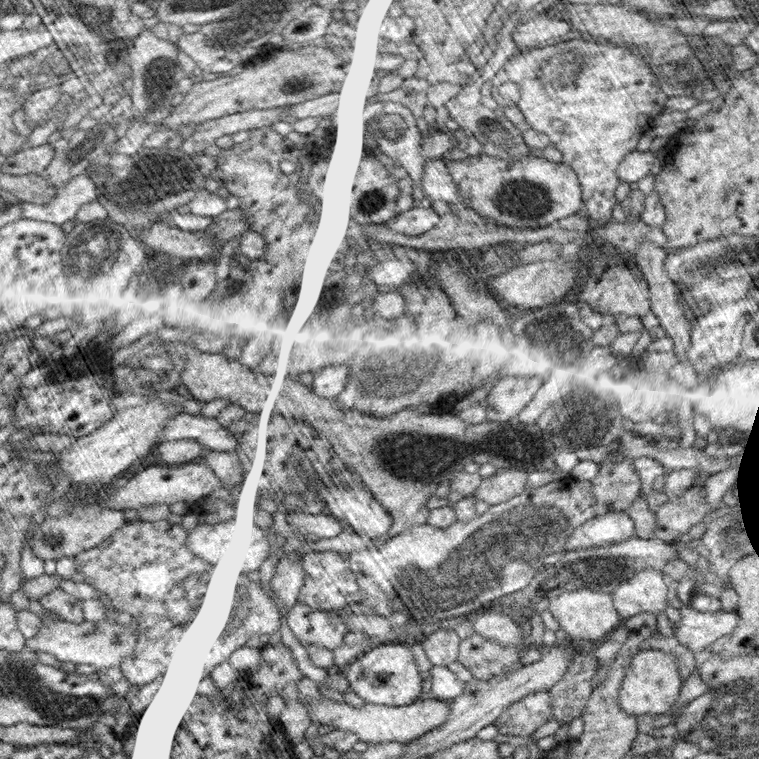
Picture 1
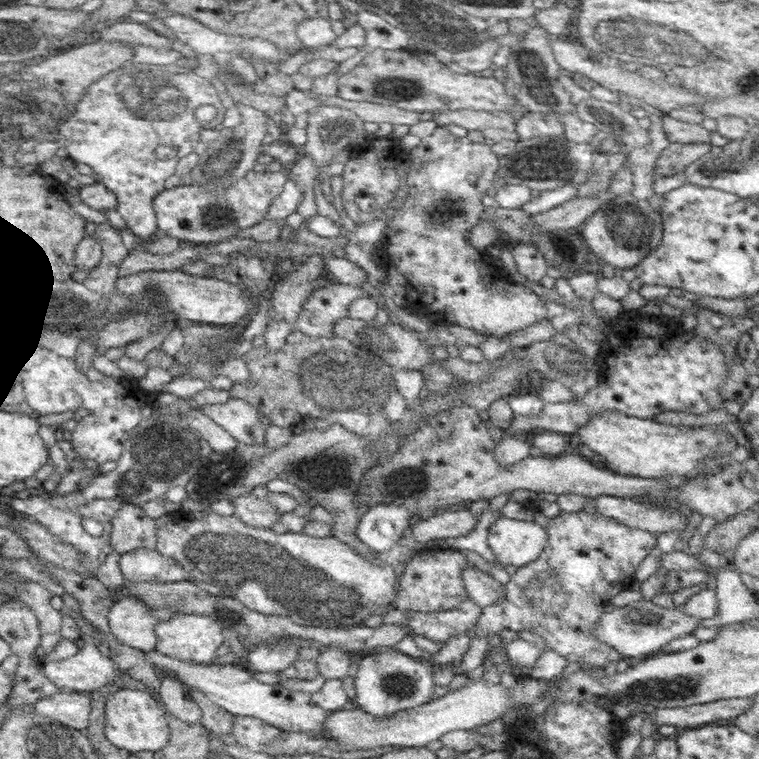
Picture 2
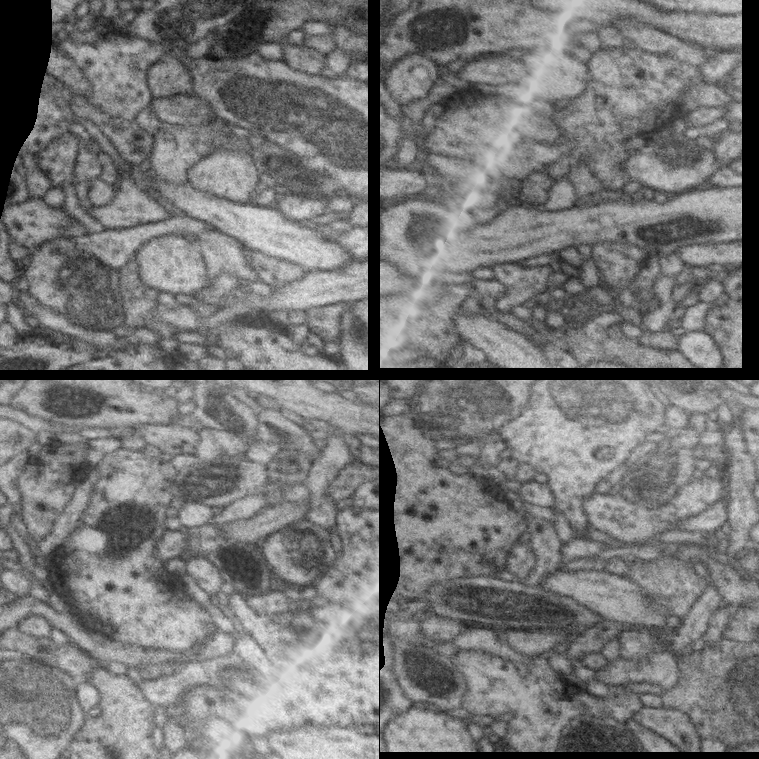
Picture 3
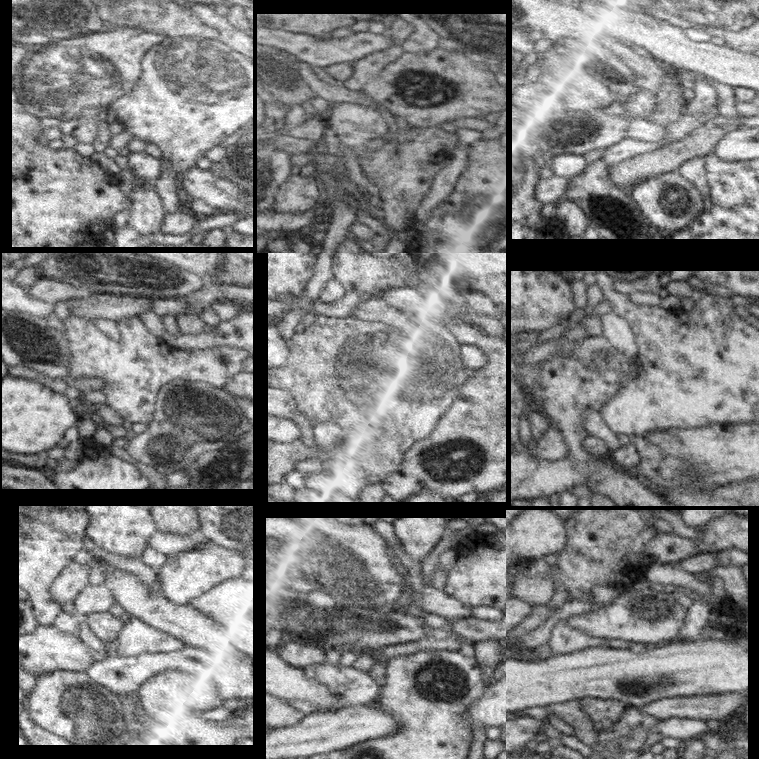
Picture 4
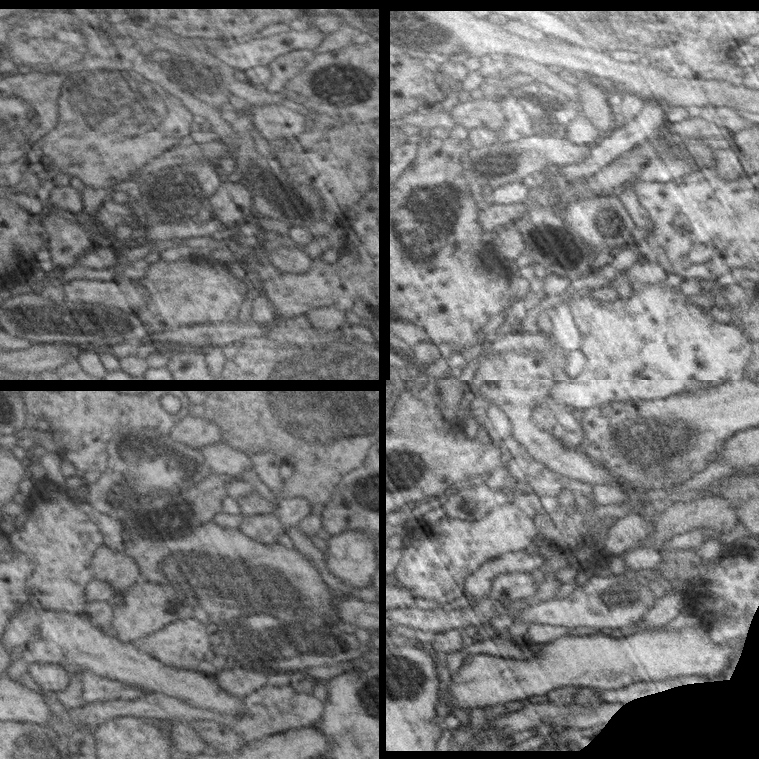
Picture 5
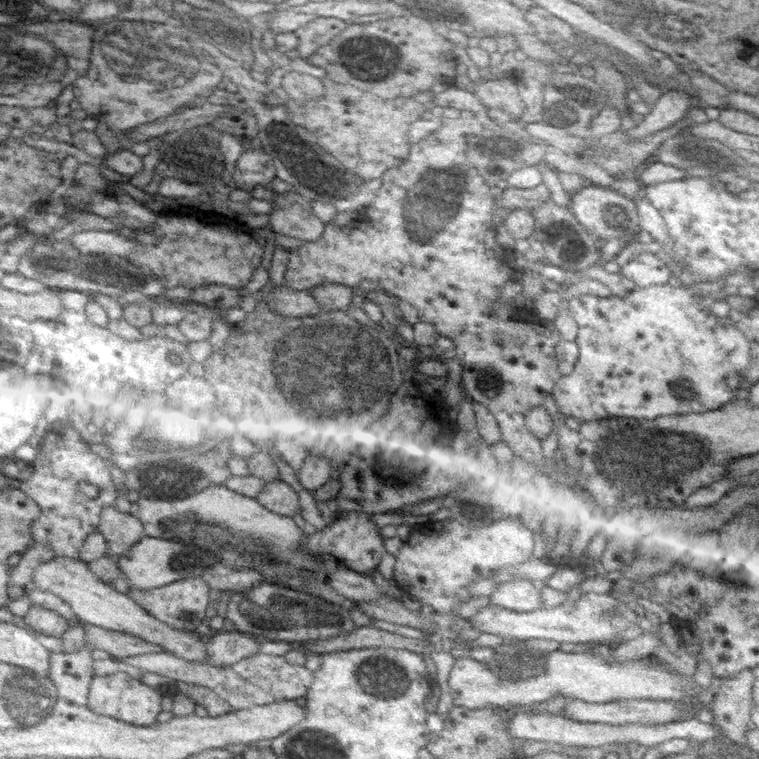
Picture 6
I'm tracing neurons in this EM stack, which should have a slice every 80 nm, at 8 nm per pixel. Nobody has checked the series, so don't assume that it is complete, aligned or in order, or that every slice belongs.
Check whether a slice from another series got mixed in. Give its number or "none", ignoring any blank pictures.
none

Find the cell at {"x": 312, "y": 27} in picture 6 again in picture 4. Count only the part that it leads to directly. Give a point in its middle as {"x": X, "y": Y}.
{"x": 371, "y": 67}

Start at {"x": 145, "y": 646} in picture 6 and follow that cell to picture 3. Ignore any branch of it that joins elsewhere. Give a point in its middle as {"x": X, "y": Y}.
{"x": 133, "y": 208}

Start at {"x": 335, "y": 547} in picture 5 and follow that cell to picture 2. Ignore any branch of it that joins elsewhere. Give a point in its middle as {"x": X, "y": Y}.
{"x": 382, "y": 527}

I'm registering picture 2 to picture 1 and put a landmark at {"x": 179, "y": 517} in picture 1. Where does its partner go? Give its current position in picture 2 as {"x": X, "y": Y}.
{"x": 553, "y": 509}

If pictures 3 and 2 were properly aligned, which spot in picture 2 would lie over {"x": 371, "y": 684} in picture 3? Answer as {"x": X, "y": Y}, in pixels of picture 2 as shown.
{"x": 686, "y": 378}

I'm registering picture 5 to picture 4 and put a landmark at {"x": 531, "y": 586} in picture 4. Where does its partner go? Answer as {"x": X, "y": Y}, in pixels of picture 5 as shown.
{"x": 505, "y": 579}

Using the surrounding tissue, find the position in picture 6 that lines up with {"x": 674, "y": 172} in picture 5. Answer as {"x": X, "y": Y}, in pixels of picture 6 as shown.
{"x": 686, "y": 174}

